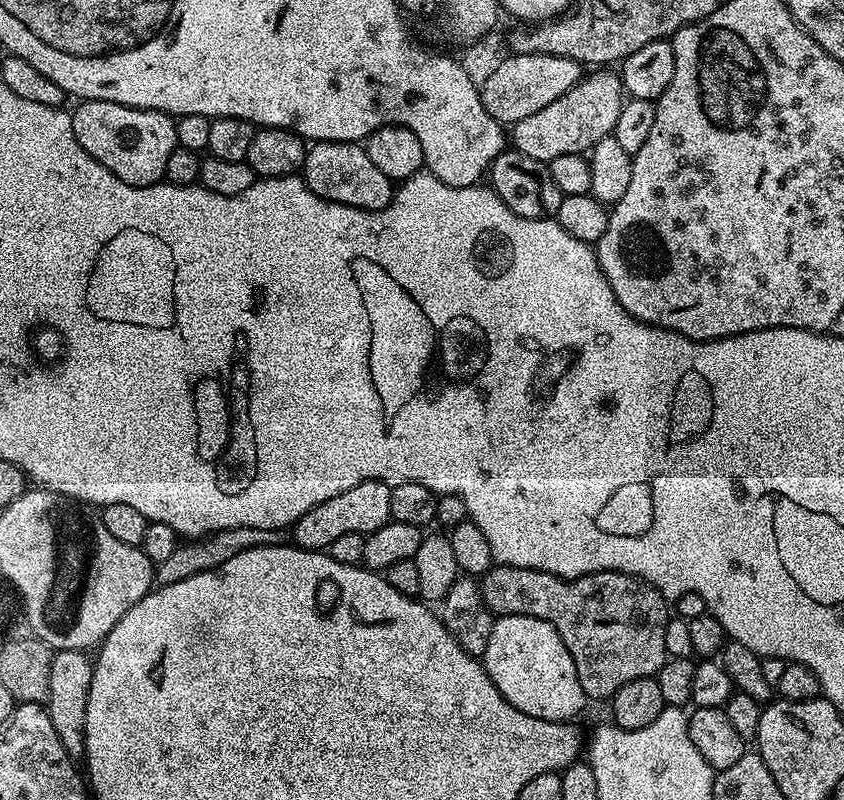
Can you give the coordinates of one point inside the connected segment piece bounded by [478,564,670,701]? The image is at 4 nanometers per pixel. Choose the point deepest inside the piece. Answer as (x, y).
(613, 626)

